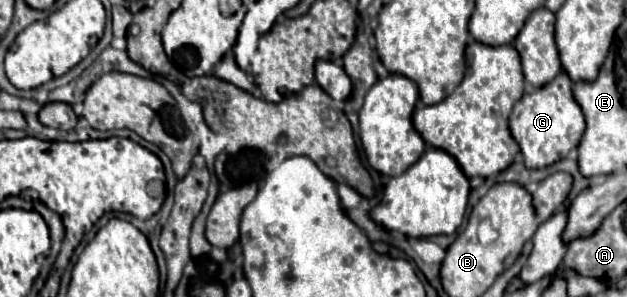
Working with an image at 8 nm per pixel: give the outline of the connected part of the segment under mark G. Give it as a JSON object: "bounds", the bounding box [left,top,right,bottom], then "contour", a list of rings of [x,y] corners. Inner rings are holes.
{"bounds":[509,64,586,169],"contour":[[[561,64],[561,72],[553,79],[549,81],[547,85],[543,85],[543,87],[531,87],[531,89],[527,89],[527,93],[515,103],[515,107],[513,107],[513,113],[511,113],[511,119],[509,119],[509,127],[511,127],[511,133],[513,133],[513,137],[515,137],[515,141],[519,143],[519,147],[521,147],[521,153],[523,153],[523,159],[525,159],[525,167],[529,167],[529,169],[541,169],[541,167],[547,167],[547,165],[553,165],[553,163],[557,163],[559,159],[563,159],[563,157],[567,157],[567,153],[573,149],[573,147],[577,147],[582,138],[582,135],[586,128],[585,117],[583,120],[583,111],[579,109],[579,103],[575,101],[575,97],[573,97],[573,84],[576,82],[571,81],[569,79],[569,75],[565,73],[562,69]]]}

